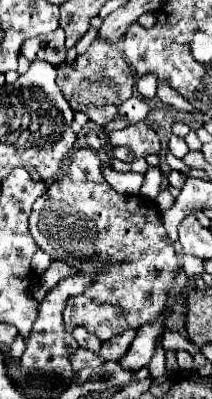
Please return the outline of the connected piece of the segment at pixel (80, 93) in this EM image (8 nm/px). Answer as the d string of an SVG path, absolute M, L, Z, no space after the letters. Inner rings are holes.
M95 39L83 55L77 55L73 63L57 65L57 83L73 111L85 113L95 125L103 127L115 119L119 105L133 95L135 73L125 61L117 43Z

